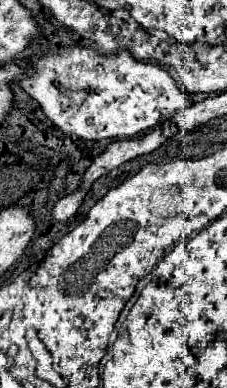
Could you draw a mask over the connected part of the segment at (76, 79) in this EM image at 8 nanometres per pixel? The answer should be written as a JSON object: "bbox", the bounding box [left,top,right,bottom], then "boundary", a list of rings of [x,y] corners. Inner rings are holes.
{"bbox":[20,48,190,140],"boundary":[[[66,48],[62,54],[44,54],[32,58],[38,74],[20,80],[20,86],[42,106],[44,114],[66,134],[84,140],[130,138],[162,120],[176,110],[190,106],[184,92],[178,90],[172,76],[158,64],[138,62],[130,52],[112,56],[96,54],[92,48]],[[56,70],[56,72],[52,72]]]}

